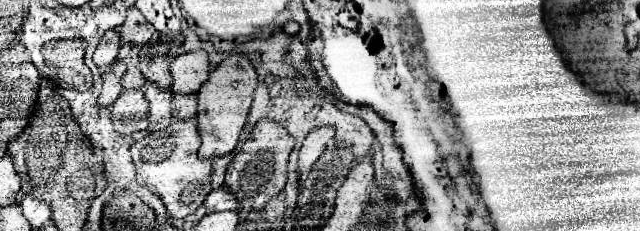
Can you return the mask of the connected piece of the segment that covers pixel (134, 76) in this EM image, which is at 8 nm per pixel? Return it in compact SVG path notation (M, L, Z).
M122 53L120 61L124 61L124 63L128 65L128 71L126 71L124 79L122 79L122 85L124 85L126 89L128 89L128 87L142 87L142 85L146 83L146 79L144 79L142 71L138 69L138 57L136 57L136 55L126 57L126 55Z

